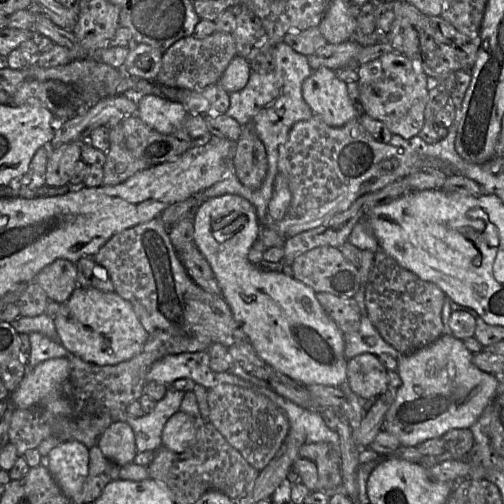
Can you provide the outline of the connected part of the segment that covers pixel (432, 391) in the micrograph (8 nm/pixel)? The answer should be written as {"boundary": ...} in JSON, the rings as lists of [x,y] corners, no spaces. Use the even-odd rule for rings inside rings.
{"boundary":[[[441,335],[431,344],[410,354],[398,358],[398,374],[402,380],[396,390],[396,399],[386,413],[383,429],[398,438],[401,446],[418,447],[419,444],[432,438],[441,438],[449,430],[470,428],[481,416],[484,409],[495,400],[499,384],[496,375],[477,368],[473,362],[473,353],[465,346],[463,340],[454,335]]]}

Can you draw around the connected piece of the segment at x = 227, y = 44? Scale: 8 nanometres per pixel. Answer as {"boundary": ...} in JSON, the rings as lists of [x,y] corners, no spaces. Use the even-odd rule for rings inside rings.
{"boundary":[[[215,31],[205,38],[197,38],[194,35],[181,38],[163,53],[156,82],[167,87],[201,90],[217,84],[236,55],[235,39],[230,33]]]}

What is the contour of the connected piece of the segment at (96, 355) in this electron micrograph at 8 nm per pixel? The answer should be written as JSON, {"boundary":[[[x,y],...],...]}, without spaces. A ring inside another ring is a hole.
{"boundary":[[[78,286],[69,299],[60,303],[58,313],[52,318],[57,330],[60,344],[69,352],[82,360],[100,366],[115,365],[130,360],[138,355],[149,338],[149,333],[141,324],[133,306],[116,292],[103,292],[93,287]]]}

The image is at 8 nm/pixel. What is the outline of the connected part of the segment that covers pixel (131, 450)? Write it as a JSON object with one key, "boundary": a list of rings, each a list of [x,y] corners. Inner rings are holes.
{"boundary":[[[121,421],[112,423],[103,432],[97,446],[108,460],[119,466],[133,463],[138,454],[132,429]]]}

